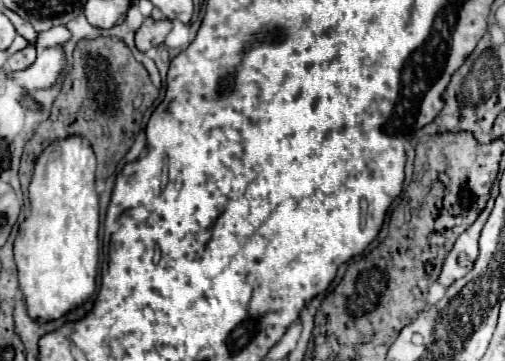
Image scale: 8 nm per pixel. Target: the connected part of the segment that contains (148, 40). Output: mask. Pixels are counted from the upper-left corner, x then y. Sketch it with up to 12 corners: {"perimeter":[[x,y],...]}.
{"perimeter":[[147,18],[135,34],[137,50],[163,44],[173,24]]}

